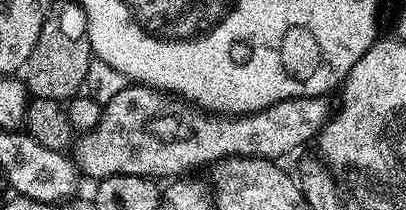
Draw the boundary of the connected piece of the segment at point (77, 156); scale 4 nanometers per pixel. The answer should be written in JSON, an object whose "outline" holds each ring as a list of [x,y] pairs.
{"outline":[[[138,83],[127,85],[114,95],[110,101],[101,106],[100,116],[95,127],[81,134],[72,145],[70,156],[77,170],[92,181],[113,177],[115,174],[134,174],[139,177],[153,179],[170,179],[181,176],[184,171],[202,165],[211,165],[220,158],[267,157],[269,160],[280,157],[296,150],[310,139],[315,140],[321,130],[331,120],[334,105],[331,98],[322,96],[302,96],[292,100],[280,100],[260,112],[247,113],[240,117],[225,117],[206,114],[195,108],[183,105],[181,102],[167,97],[159,90],[142,86]]]}

